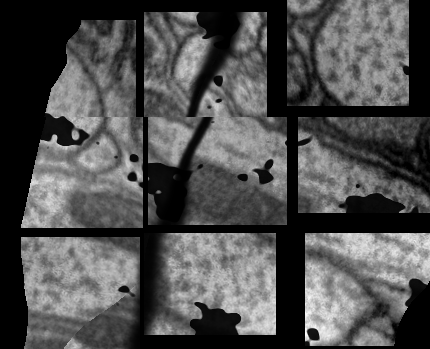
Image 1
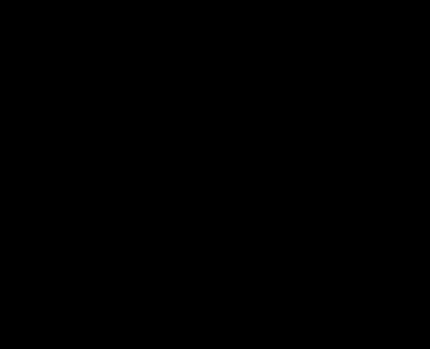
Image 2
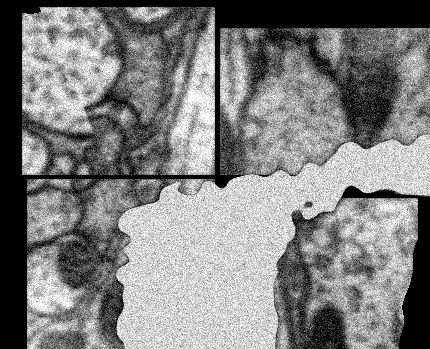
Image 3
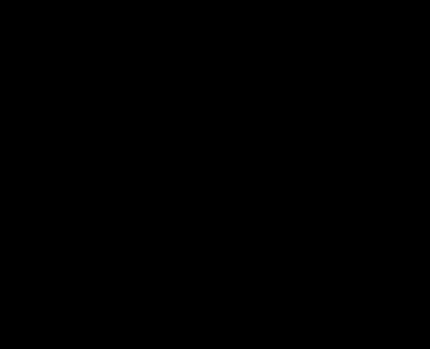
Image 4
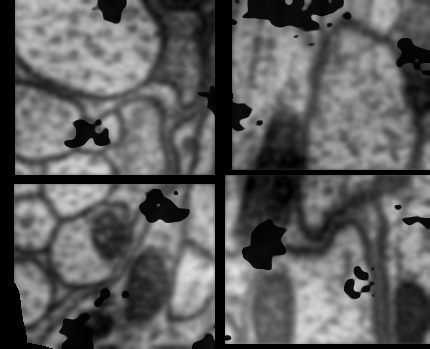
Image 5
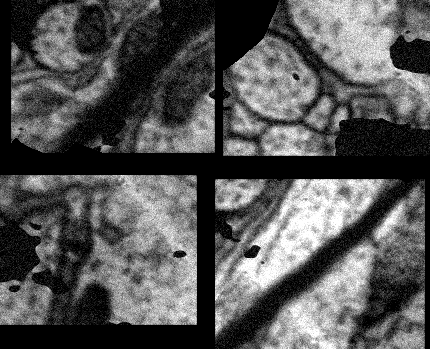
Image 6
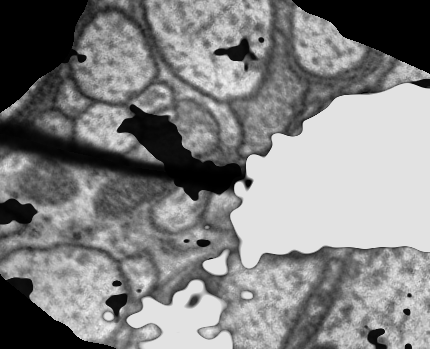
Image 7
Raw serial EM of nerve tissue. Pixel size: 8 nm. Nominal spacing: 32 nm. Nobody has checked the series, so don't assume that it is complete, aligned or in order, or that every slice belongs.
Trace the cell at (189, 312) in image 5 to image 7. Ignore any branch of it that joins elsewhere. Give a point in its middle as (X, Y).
(178, 212)

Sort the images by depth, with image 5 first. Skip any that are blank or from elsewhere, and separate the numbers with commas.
5, 1, 6, 3, 7

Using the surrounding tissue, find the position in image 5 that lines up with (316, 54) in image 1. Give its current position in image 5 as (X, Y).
(113, 92)

